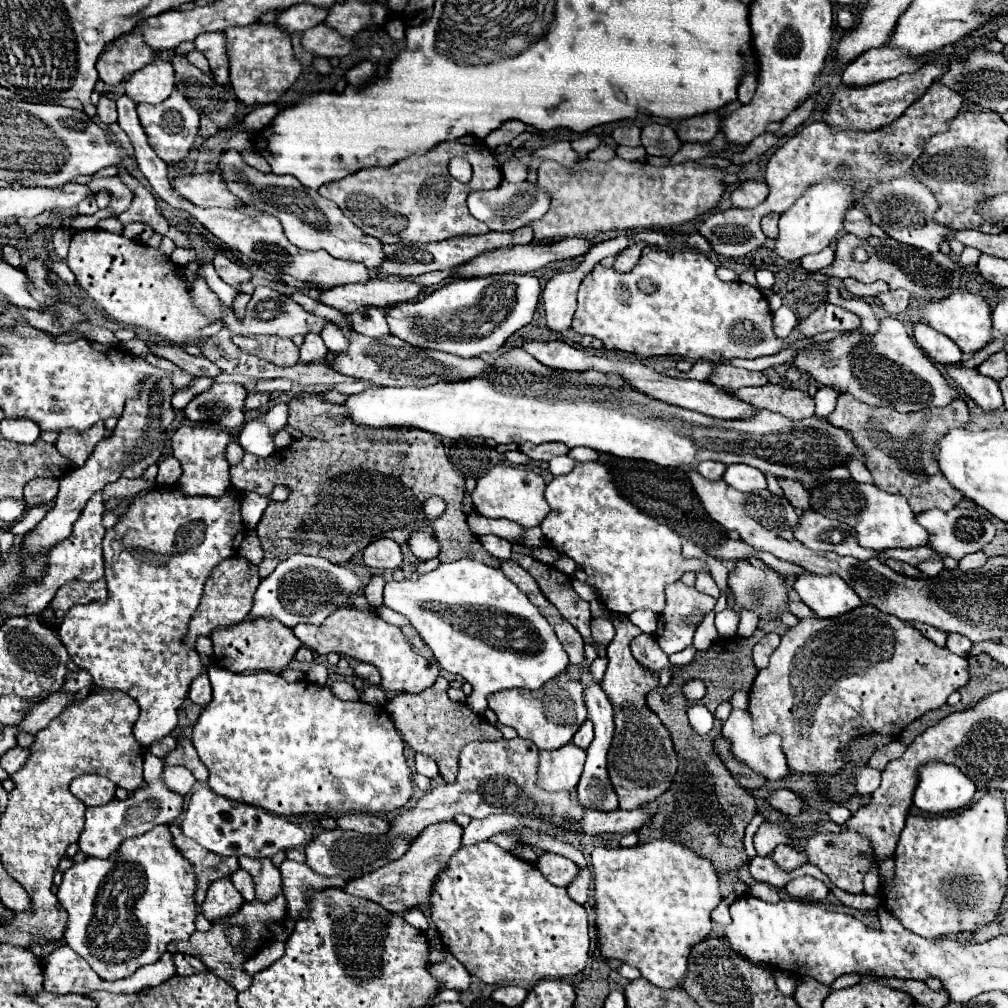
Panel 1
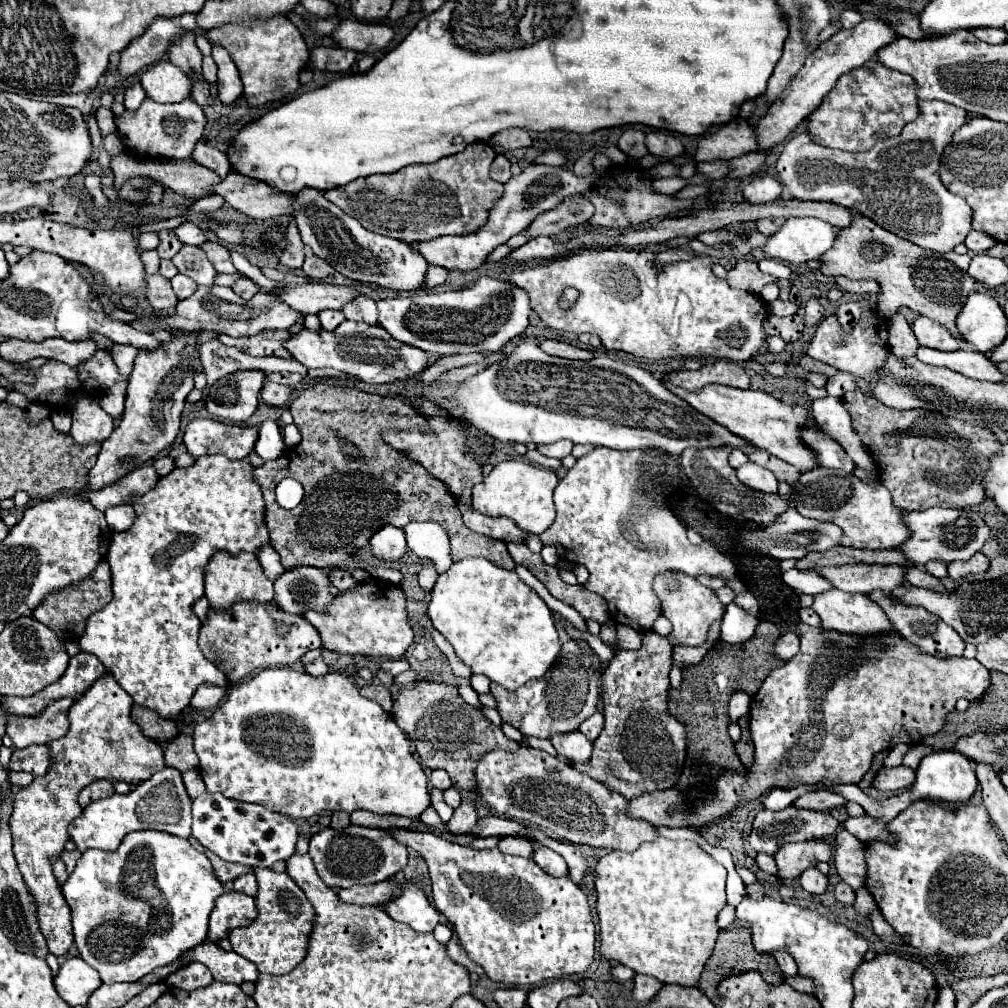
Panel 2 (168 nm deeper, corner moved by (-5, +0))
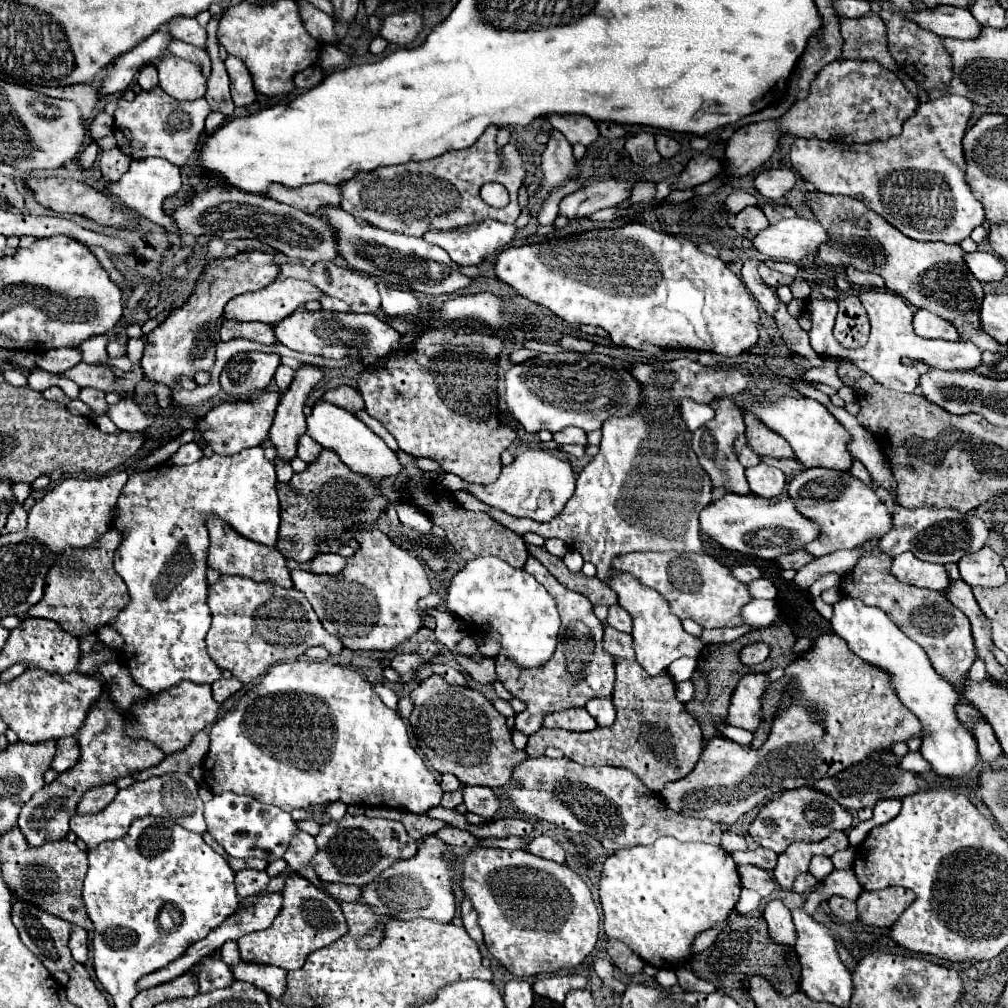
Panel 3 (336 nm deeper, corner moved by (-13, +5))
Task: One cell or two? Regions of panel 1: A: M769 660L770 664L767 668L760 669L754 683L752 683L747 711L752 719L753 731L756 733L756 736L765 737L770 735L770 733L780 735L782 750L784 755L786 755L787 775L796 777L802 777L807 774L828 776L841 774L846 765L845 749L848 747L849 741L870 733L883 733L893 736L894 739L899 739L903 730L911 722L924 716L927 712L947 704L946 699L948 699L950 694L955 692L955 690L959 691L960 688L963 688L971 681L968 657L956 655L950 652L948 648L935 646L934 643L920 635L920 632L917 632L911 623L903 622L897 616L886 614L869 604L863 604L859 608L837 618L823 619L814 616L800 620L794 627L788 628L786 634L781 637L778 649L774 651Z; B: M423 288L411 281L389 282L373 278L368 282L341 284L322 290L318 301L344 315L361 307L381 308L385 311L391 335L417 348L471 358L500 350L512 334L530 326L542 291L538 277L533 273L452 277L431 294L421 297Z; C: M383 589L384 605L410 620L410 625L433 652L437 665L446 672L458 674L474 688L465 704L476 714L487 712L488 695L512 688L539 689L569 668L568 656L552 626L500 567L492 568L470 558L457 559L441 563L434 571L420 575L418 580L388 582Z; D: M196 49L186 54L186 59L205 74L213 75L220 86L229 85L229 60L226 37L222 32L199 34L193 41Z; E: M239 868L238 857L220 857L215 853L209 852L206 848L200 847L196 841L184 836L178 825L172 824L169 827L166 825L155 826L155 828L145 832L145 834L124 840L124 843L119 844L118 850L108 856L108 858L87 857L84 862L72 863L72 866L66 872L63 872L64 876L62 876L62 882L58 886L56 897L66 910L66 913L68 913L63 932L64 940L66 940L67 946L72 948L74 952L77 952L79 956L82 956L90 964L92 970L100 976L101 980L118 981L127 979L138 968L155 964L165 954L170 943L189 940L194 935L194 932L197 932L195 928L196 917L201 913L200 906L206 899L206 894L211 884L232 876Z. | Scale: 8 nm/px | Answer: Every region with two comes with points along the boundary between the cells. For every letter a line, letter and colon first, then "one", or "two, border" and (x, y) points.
A: one
B: two, border (421, 297), (410, 301), (394, 303), (384, 310)
C: one
D: two, border (196, 49), (207, 60), (210, 73)
E: two, border (169, 827), (175, 847), (189, 860), (193, 867), (197, 881), (194, 895), (199, 906)

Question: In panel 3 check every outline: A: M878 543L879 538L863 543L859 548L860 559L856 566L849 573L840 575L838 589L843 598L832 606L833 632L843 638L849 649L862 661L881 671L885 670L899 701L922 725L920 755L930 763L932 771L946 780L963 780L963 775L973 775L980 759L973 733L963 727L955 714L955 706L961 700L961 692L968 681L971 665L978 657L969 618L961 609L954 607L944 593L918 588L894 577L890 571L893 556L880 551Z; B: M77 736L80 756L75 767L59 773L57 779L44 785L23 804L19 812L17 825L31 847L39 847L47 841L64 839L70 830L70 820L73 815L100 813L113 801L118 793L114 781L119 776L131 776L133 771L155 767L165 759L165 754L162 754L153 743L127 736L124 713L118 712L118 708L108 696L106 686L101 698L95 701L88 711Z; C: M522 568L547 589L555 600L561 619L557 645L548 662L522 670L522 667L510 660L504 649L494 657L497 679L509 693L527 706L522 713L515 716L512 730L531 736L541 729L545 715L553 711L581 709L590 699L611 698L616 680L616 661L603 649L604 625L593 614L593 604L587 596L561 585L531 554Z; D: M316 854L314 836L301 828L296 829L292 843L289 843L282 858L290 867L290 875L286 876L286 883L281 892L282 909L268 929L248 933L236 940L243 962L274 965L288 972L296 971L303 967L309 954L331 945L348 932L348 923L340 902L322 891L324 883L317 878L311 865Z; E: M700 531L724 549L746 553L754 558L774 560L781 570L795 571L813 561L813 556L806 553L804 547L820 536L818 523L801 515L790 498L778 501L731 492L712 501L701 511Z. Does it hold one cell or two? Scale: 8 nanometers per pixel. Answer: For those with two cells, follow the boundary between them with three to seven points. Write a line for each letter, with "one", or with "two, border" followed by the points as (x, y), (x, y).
A: two, border (843, 598), (858, 598), (865, 604), (880, 608), (919, 645), (934, 670), (960, 693)
B: two, border (113, 783), (109, 782), (89, 788), (80, 797), (75, 807), (76, 813)
C: one
D: two, border (290, 871), (295, 871), (321, 888)
E: two, border (803, 549), (779, 554), (773, 559)

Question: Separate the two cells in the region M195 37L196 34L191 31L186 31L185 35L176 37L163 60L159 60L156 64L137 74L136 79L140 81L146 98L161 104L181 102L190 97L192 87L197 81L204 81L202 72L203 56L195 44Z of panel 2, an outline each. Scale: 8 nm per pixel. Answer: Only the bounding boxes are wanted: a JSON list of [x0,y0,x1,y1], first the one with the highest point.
[[166,31,204,85],[136,57,193,104]]

